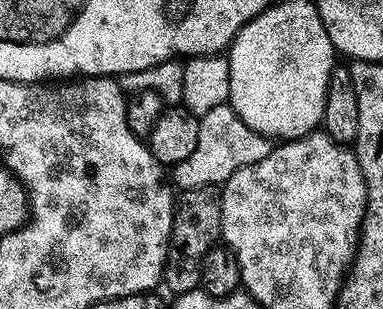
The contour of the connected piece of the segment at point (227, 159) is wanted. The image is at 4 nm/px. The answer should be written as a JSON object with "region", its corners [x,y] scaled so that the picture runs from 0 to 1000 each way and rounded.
{"region":[[[603,337],[569,340],[522,379],[517,472],[507,472],[507,498],[496,498],[486,524],[446,534],[446,592],[470,615],[580,602],[608,563],[632,550],[632,537],[684,524],[684,511],[695,511],[695,498],[705,498],[713,476],[713,456],[702,443],[663,424],[653,408],[642,408],[642,395],[632,395],[632,382],[621,382]]]}

